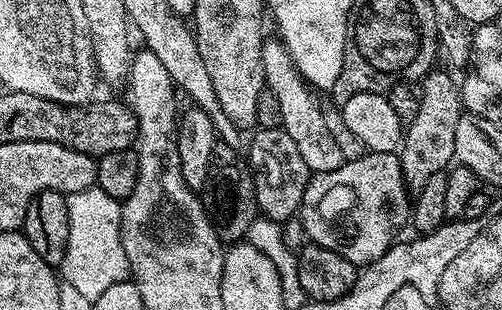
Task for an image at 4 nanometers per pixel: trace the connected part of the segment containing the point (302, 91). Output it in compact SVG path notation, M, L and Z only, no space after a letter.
M266 38L263 42L263 65L265 66L265 86L268 91L275 93L279 101L279 109L283 109L281 126L291 133L291 141L299 149L303 161L314 172L339 169L346 162L338 143L331 137L325 120L326 112L321 109L321 103L316 99L314 88L306 83L305 78L294 65L291 53L286 49L280 38Z

